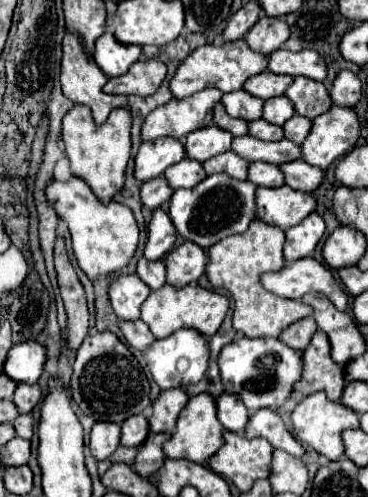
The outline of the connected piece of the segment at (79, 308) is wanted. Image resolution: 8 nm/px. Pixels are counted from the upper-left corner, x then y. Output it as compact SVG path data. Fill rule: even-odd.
M61 236L55 242L55 270L59 278L61 298L67 310L67 344L71 350L77 350L89 330L89 310L85 290L67 258L65 242Z

